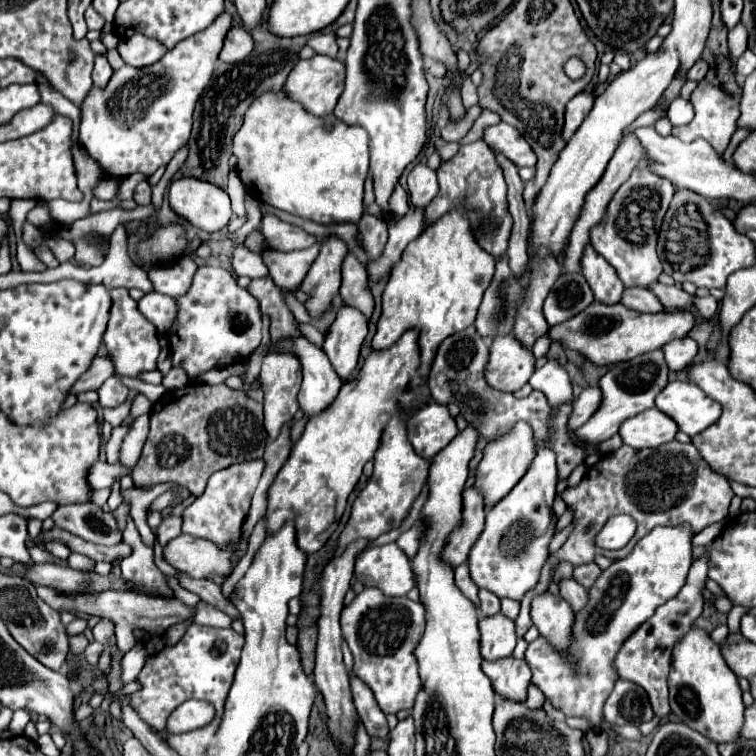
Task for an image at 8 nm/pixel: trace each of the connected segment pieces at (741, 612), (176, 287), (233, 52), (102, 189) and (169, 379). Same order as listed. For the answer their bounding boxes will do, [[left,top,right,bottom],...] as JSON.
[[727,605,748,633],[148,257,198,297],[218,25,254,63],[92,181,118,199],[162,367,190,391]]

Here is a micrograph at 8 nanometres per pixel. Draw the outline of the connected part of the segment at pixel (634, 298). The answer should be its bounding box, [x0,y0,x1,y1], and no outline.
[622,289,664,313]

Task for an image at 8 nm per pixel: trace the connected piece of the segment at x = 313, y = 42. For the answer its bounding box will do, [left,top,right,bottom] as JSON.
[308,31,338,57]

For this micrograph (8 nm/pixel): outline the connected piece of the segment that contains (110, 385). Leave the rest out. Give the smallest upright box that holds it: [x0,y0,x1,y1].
[98,377,128,407]

